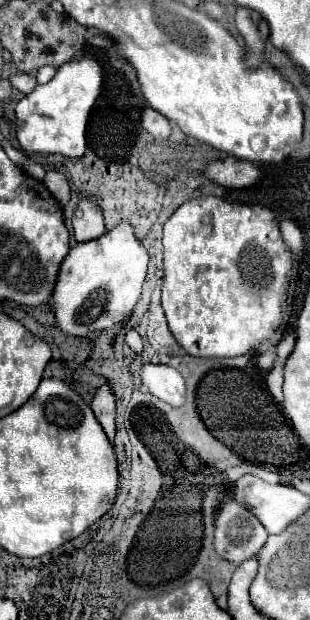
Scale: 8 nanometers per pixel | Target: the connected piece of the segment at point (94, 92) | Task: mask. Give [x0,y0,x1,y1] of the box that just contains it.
[17,53,103,157]

